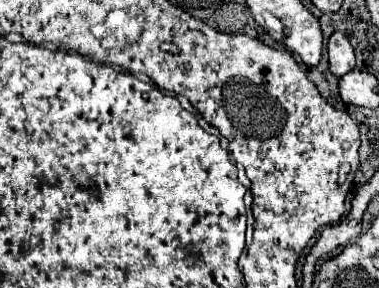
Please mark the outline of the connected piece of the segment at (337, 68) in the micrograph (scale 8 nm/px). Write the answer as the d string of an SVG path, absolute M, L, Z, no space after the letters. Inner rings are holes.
M333 33L329 37L327 53L329 53L329 69L335 77L343 77L345 73L355 69L355 53L343 33Z

